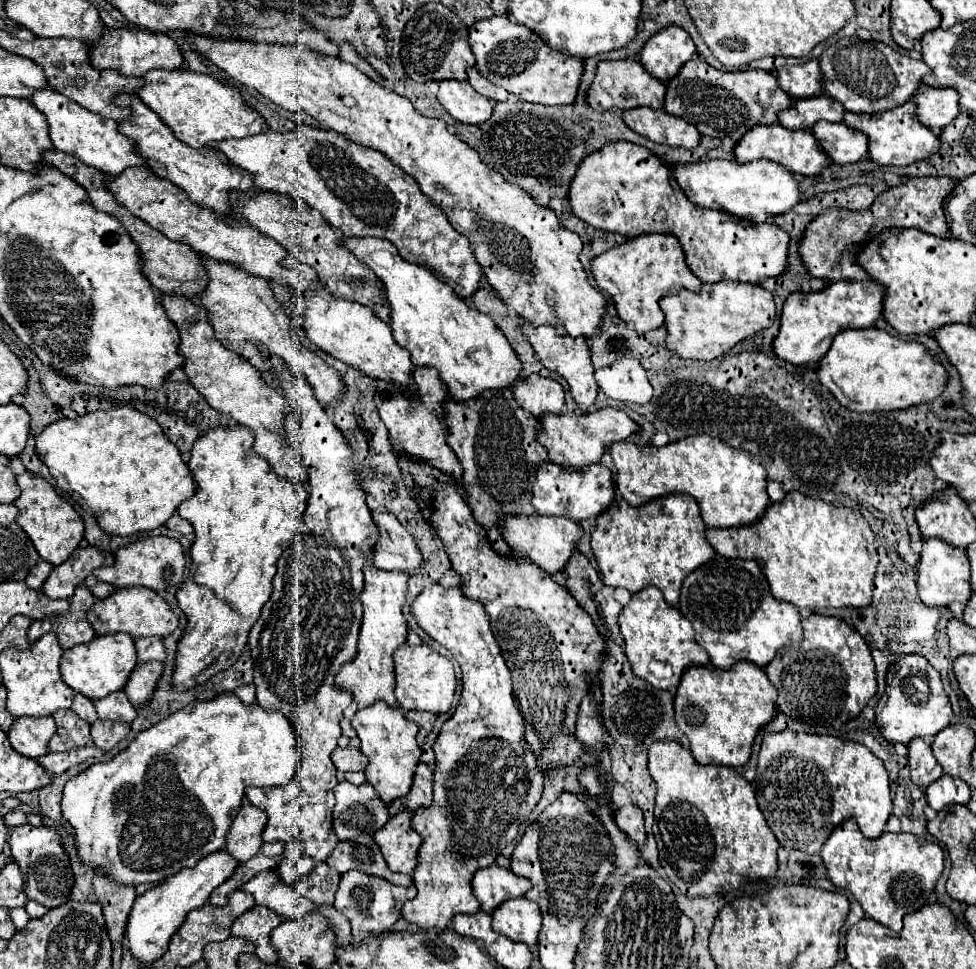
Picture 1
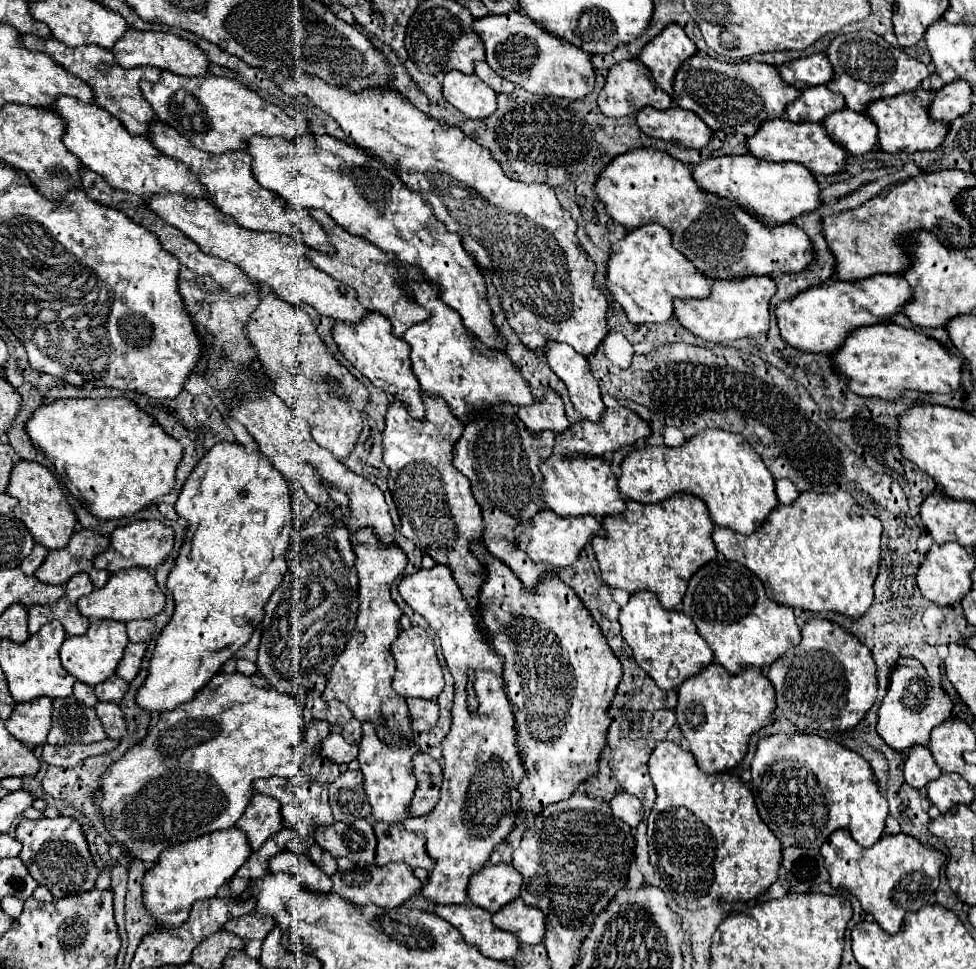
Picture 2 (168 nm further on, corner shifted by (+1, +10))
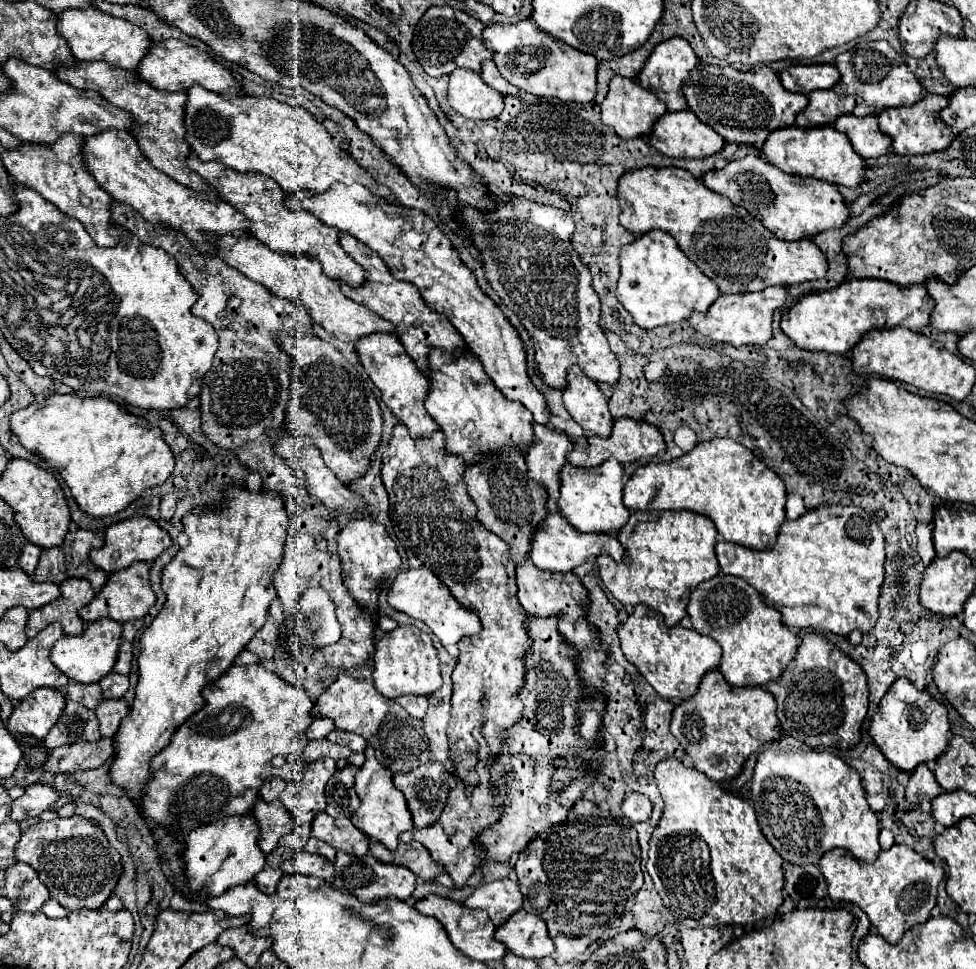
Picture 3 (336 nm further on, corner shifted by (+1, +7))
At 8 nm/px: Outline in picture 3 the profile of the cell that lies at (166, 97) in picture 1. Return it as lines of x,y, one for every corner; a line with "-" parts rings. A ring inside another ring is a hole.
192,86
186,102
186,140
202,162
216,160
238,172
258,172
270,176
288,194
320,194
334,182
358,182
378,200
402,206
400,200
386,186
376,184
372,174
352,160
340,144
336,146
330,132
304,108
288,106
272,98
240,96
236,100
226,100
202,86

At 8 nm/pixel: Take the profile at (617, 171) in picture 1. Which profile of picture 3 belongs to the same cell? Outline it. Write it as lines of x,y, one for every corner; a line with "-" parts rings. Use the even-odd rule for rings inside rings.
640,168
626,172
618,184
618,200
620,200
620,224
628,228
632,234
646,234
654,228
666,230
674,236
680,250
710,278
718,284
722,294
744,294
744,292
760,292
768,286
792,286
810,280
820,280
828,272
828,260
824,252
812,240
786,242
772,232
768,232
760,222
754,220
744,208
732,204
724,196
712,192
704,186
702,180
694,178
690,172
682,168

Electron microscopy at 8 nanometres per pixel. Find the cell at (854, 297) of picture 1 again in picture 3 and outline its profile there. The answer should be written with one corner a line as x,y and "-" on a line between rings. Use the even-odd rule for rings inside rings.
850,278
842,282
838,288
826,290
826,292
812,292
800,298
792,308
782,312
782,330
784,334
804,350
824,350
832,354
846,354
850,352
858,340
870,332
870,330
882,330
882,328
894,328
894,326
904,326
912,332
922,332
924,326
930,324
930,314
934,308
934,300
926,292
926,286
898,286
886,280
858,280

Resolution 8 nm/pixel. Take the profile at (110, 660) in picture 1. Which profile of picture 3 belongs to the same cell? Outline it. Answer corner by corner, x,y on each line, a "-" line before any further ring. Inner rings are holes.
102,618
102,620
90,622
86,626
84,634
80,634
80,636
62,636
52,646
50,660
68,680
82,682
82,684
98,682
108,672
112,672
112,668
116,664
116,654
118,654
120,642
122,642
122,624
116,620

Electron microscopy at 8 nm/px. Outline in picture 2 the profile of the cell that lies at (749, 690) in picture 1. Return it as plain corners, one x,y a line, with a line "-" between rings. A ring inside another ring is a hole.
710,663
696,677
682,683
676,719
682,735
690,741
698,767
706,773
718,773
734,769
744,759
750,735
774,721
774,707
774,687
762,669
748,667
730,675
722,665

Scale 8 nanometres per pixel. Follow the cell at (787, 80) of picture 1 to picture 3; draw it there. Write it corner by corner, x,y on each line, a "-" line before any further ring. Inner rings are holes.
832,64
790,66
780,74
782,86
790,92
810,94
814,90
832,90
840,80
840,72

